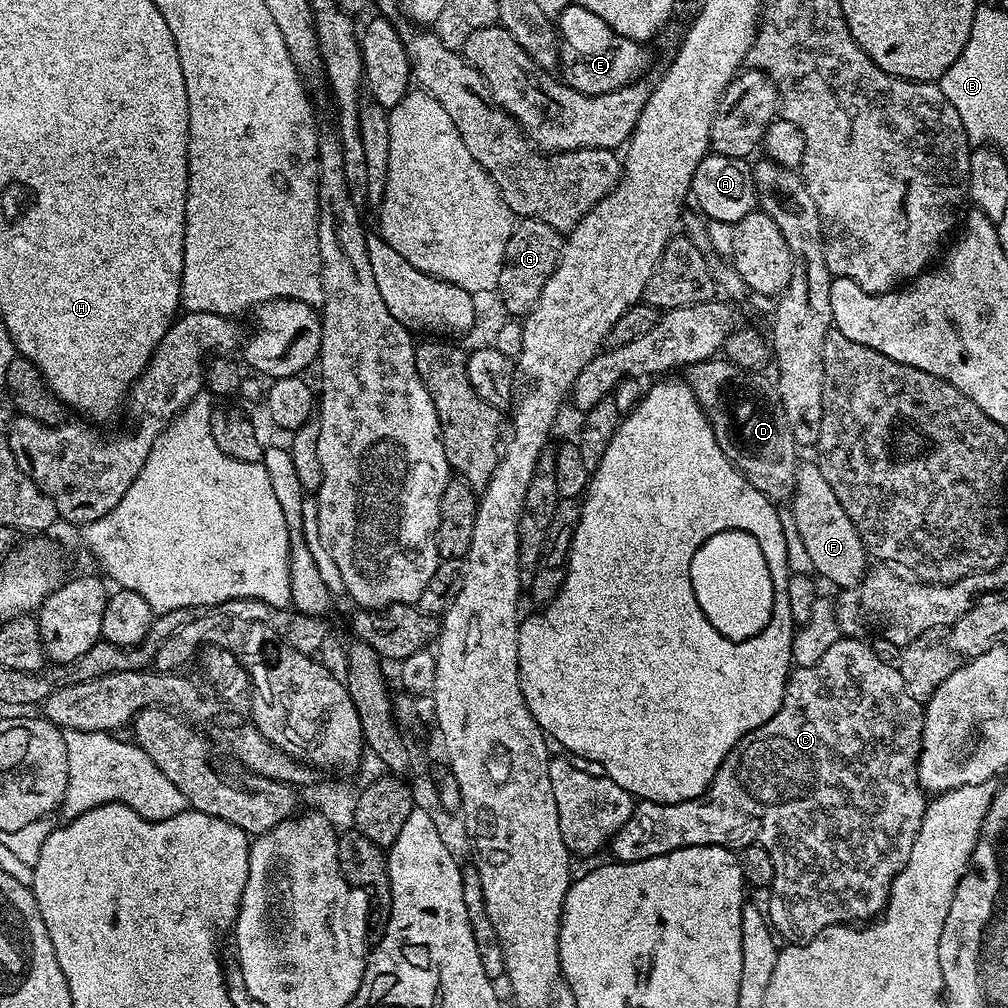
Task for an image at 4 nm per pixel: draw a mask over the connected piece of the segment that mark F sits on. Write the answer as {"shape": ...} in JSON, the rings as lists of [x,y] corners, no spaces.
{"shape":[[[801,463],[797,467],[792,502],[790,523],[796,527],[798,534],[802,534],[802,542],[805,543],[806,550],[810,554],[812,572],[821,581],[824,579],[837,584],[837,589],[840,590],[857,584],[869,571],[870,557],[854,522],[850,522],[846,510],[842,510],[842,502],[838,502],[838,494],[830,490],[830,482],[826,482],[819,463]]]}

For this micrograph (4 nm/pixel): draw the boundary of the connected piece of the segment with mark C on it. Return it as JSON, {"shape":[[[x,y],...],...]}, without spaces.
{"shape":[[[841,638],[814,662],[814,666],[796,668],[789,675],[788,685],[784,687],[784,701],[780,709],[760,728],[747,732],[730,750],[730,754],[722,762],[722,766],[714,774],[712,785],[698,798],[678,802],[677,804],[655,804],[649,800],[639,801],[633,807],[630,818],[617,830],[610,841],[610,849],[621,864],[638,862],[646,858],[654,858],[662,854],[670,854],[686,846],[706,846],[721,844],[724,848],[739,850],[746,844],[760,844],[770,854],[774,862],[774,878],[767,893],[767,921],[777,933],[779,931],[788,942],[813,940],[821,930],[831,924],[850,924],[868,922],[880,915],[888,904],[888,895],[892,883],[902,866],[910,858],[910,846],[914,846],[914,838],[918,838],[918,828],[922,826],[924,812],[928,808],[926,793],[920,786],[920,778],[916,774],[916,760],[920,756],[920,739],[924,725],[924,709],[921,701],[906,690],[906,682],[902,678],[899,667],[895,663],[887,664],[874,649],[871,643],[860,638]]]}

